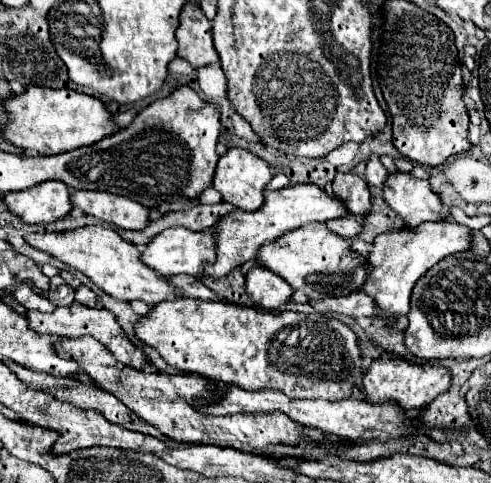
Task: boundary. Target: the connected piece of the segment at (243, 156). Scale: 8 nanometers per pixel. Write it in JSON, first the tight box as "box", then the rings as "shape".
{"box":[212,148,272,212],"shape":[[[230,148],[224,156],[220,156],[212,184],[220,192],[224,202],[230,202],[246,212],[254,212],[264,204],[264,188],[270,180],[272,180],[270,168],[262,158],[254,156],[244,148]]]}

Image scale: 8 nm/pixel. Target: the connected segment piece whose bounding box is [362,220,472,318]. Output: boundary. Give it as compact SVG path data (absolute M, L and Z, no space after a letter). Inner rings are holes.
M452 220L426 222L418 228L402 228L380 234L374 240L372 262L370 262L370 278L364 284L364 292L374 298L376 306L384 316L406 316L410 310L410 292L414 284L426 274L428 268L438 264L442 258L470 250L472 230Z

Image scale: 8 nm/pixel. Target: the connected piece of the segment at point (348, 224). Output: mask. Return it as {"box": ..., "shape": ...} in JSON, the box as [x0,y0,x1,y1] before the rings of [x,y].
{"box":[326,216,362,238],"shape":[[[354,216],[330,220],[330,222],[326,222],[326,226],[328,226],[332,232],[340,234],[342,238],[358,238],[358,234],[362,232],[362,224],[360,224]]]}

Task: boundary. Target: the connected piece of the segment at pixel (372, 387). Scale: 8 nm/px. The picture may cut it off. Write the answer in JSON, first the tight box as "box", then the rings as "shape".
{"box":[362,358,450,412],"shape":[[[378,358],[370,364],[368,372],[364,374],[362,388],[368,394],[368,402],[396,402],[406,412],[426,408],[436,396],[448,392],[450,388],[450,370],[444,366],[434,364],[412,364],[404,358]]]}

